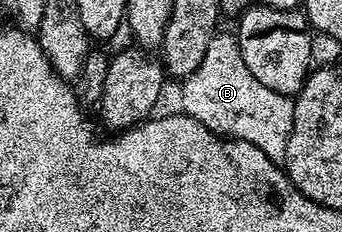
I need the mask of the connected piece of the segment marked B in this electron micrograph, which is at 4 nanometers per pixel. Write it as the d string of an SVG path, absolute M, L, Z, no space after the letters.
M218 32L207 46L207 55L203 55L203 63L194 73L184 78L181 85L181 105L186 117L203 123L218 137L234 141L246 141L267 155L267 159L278 163L284 162L287 155L287 139L291 139L293 130L293 97L285 97L282 93L271 91L271 87L263 87L251 71L247 71L247 63L243 63L243 55L237 46L237 38L232 32Z

